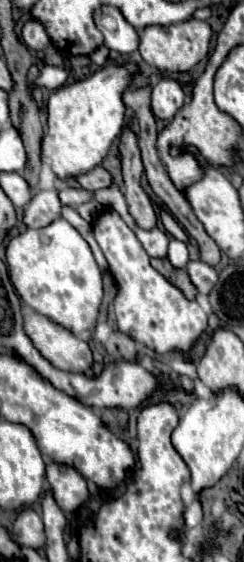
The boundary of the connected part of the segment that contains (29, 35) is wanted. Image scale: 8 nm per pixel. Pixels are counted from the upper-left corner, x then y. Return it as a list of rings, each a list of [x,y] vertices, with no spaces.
[[[26,22],[22,28],[22,42],[32,50],[44,50],[50,44],[50,38],[46,38],[46,30],[42,30],[42,26],[38,26],[38,22]]]

